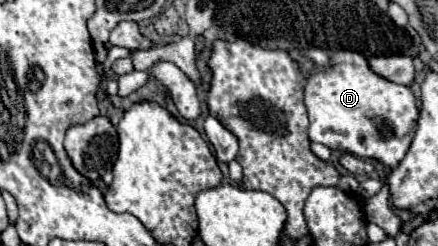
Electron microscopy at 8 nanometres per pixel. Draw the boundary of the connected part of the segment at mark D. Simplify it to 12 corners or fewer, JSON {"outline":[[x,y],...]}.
{"outline":[[357,51],[307,77],[311,141],[386,177],[417,129],[413,91]]}

